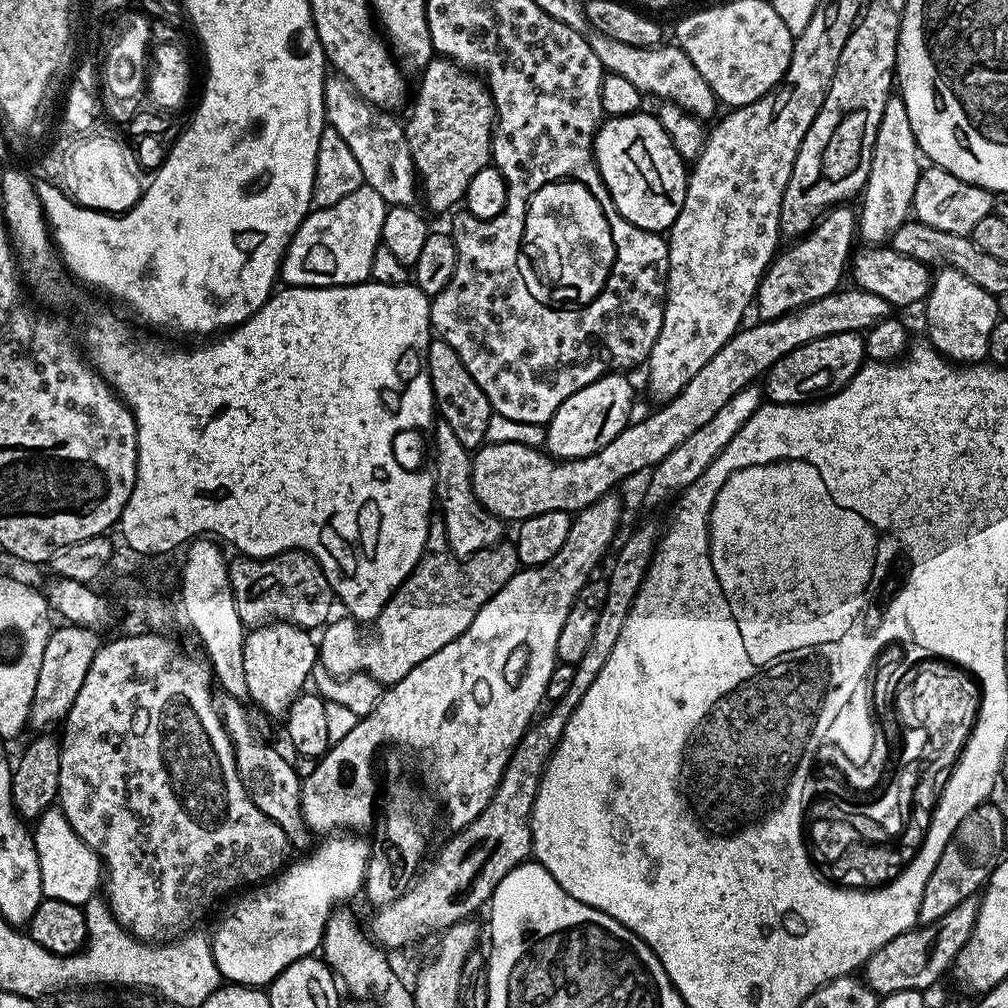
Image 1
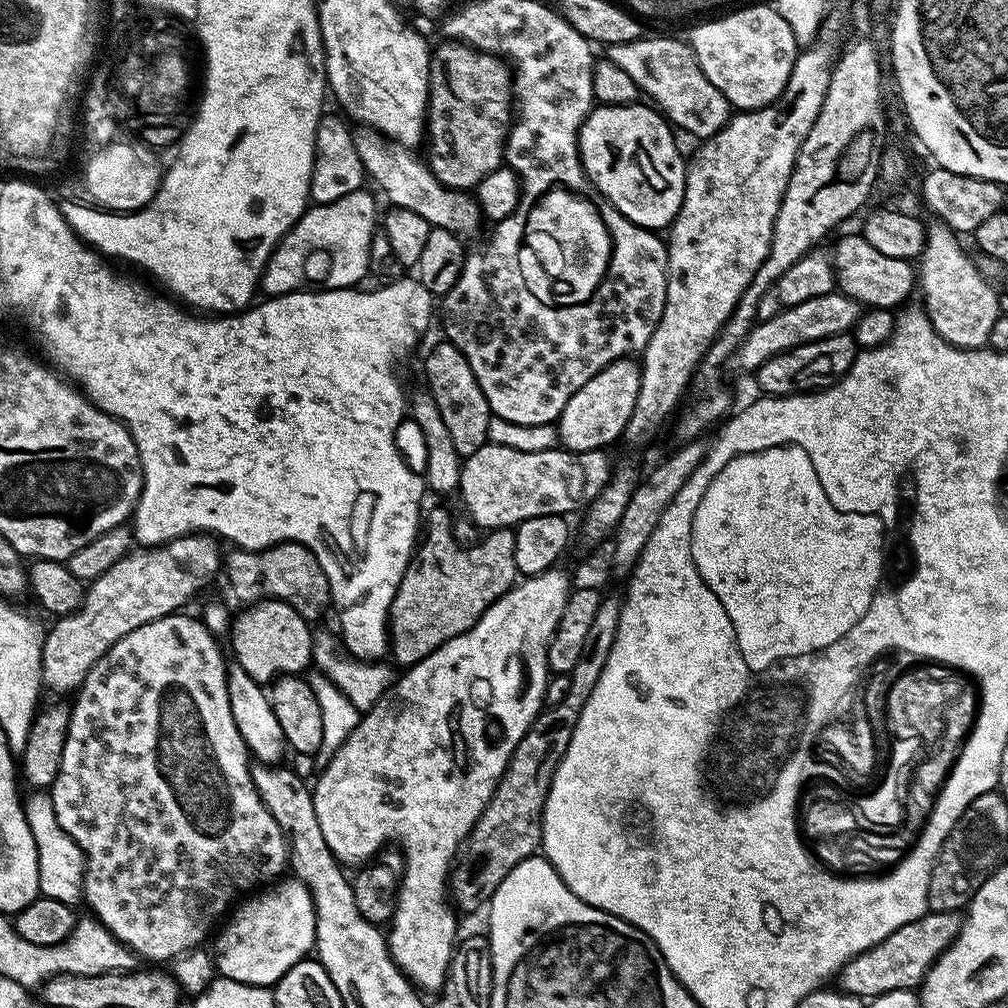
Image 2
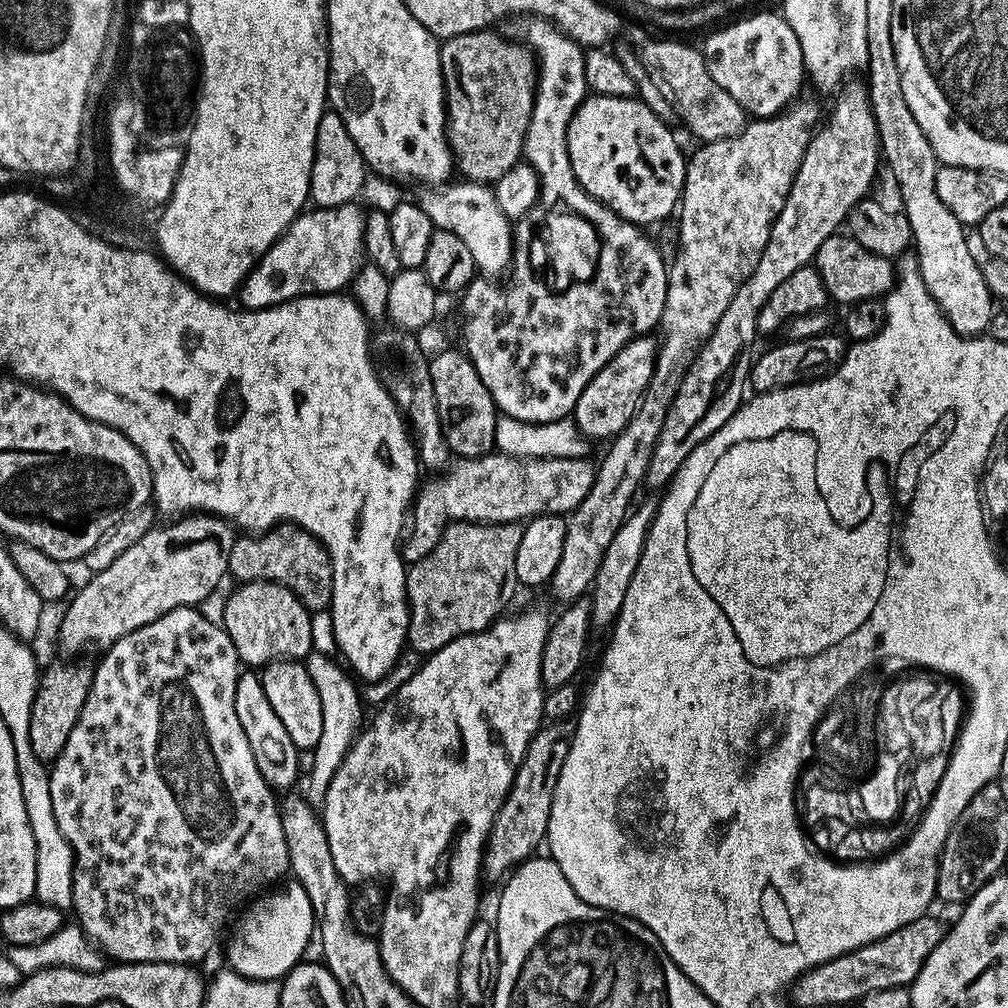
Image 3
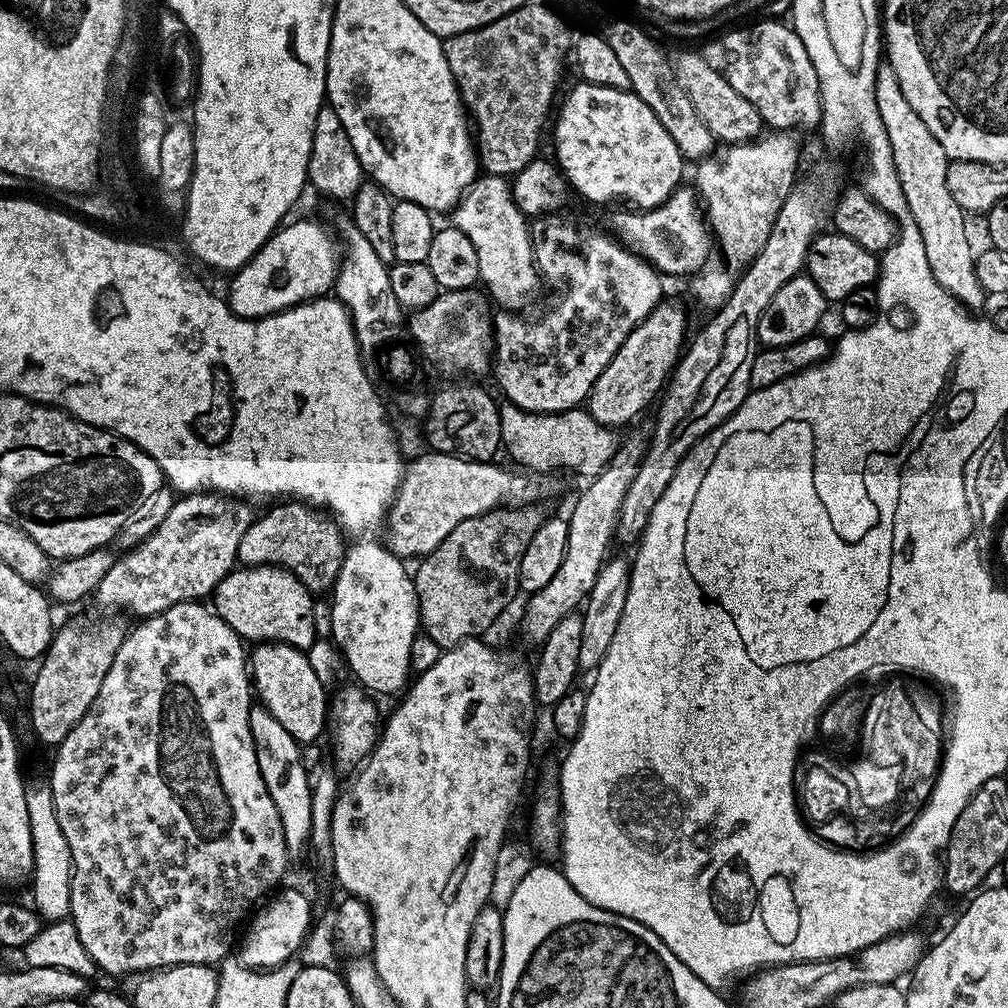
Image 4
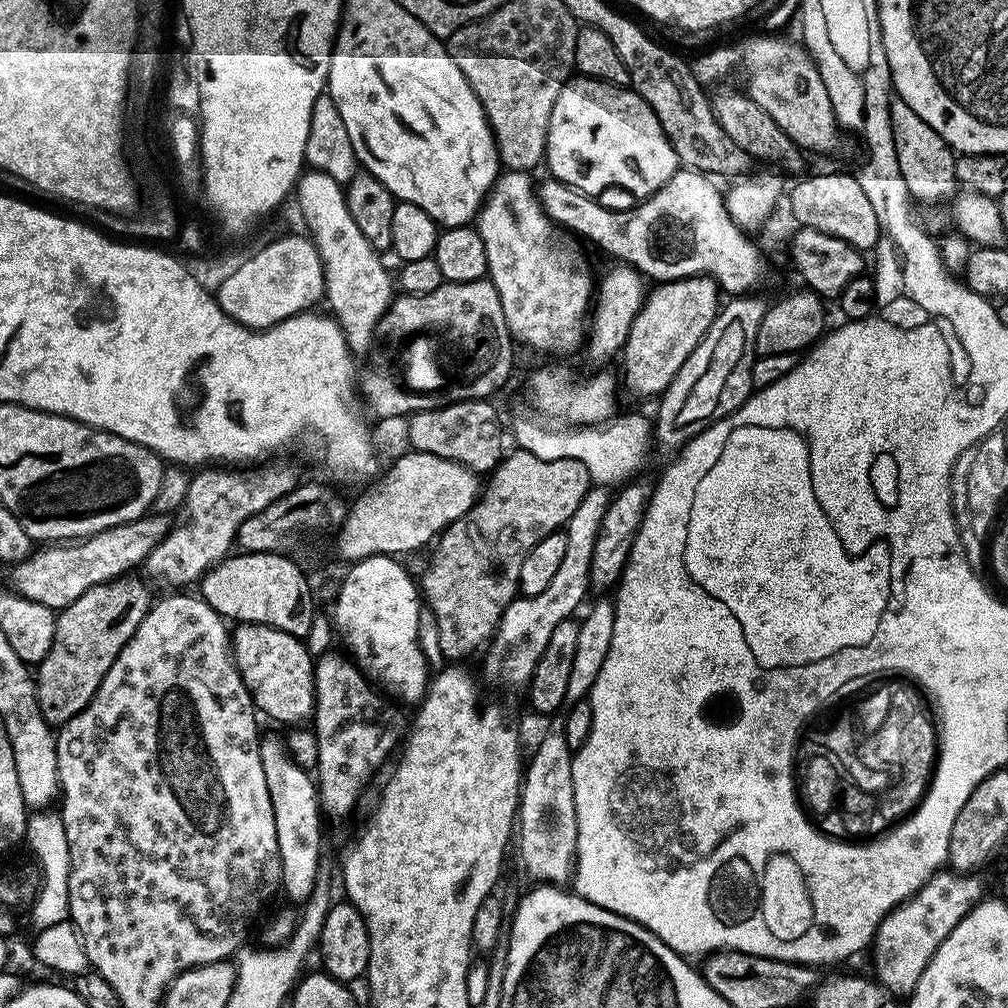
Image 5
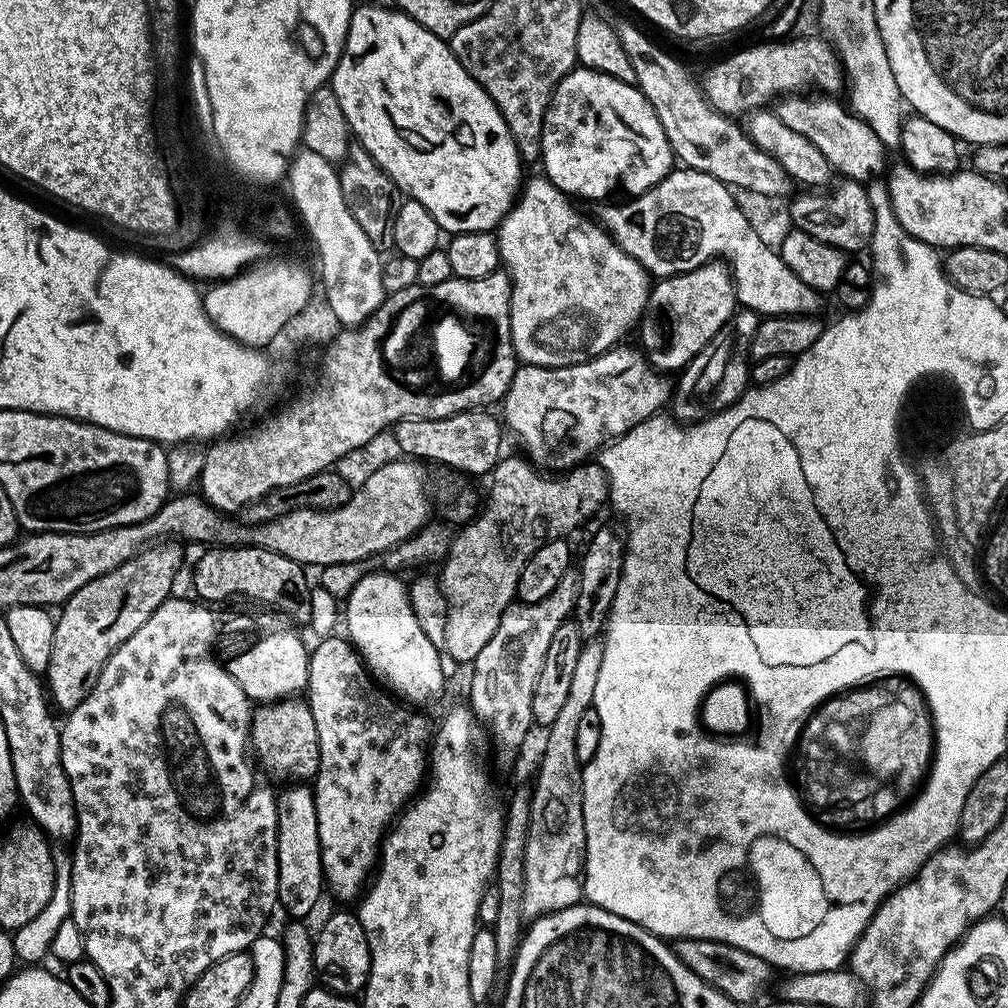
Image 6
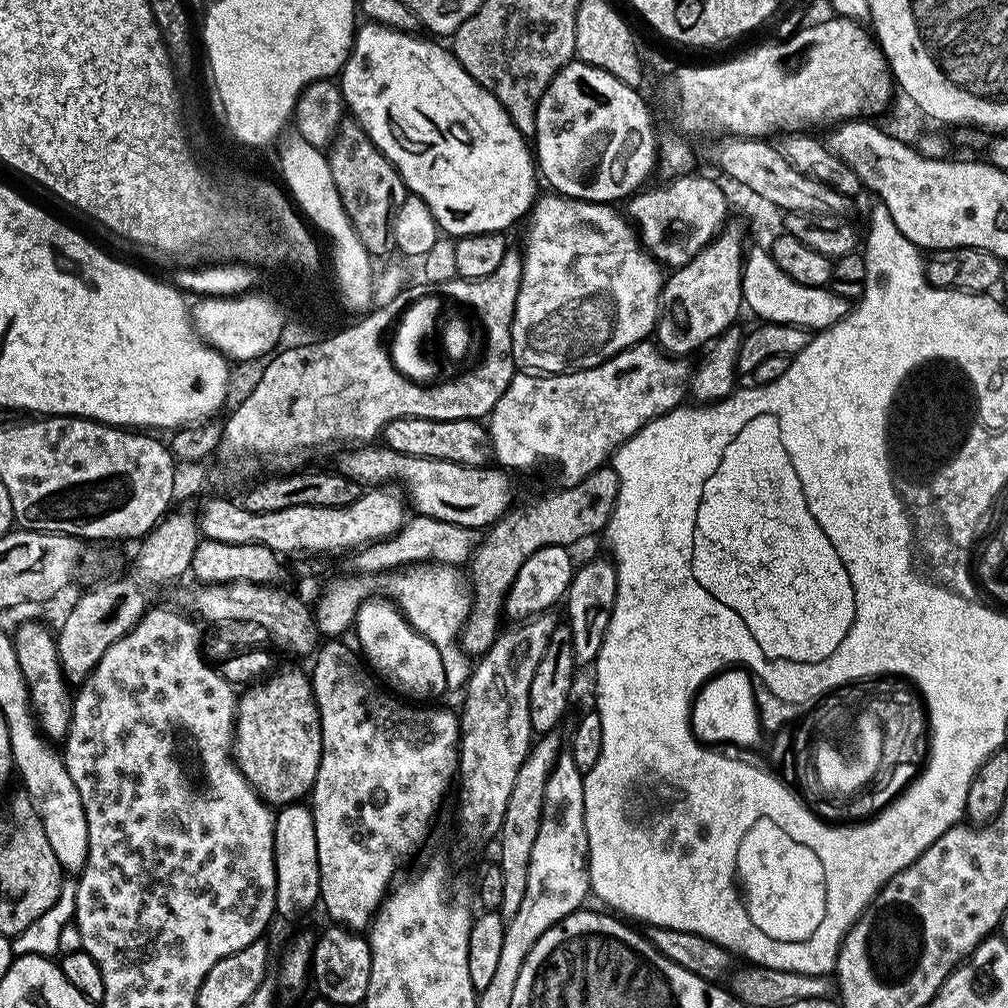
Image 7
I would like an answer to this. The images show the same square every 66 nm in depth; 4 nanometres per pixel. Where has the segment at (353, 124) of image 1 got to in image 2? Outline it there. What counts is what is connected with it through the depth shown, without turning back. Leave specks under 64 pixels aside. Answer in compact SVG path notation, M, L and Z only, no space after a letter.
M363 126L355 129L356 149L358 158L362 158L362 166L367 179L372 180L384 191L389 205L414 210L414 214L422 214L426 222L433 228L450 230L457 234L472 232L482 221L482 211L477 204L475 195L459 188L448 188L440 184L423 159L416 157L417 153L411 148L404 148L395 140L376 131L375 128Z

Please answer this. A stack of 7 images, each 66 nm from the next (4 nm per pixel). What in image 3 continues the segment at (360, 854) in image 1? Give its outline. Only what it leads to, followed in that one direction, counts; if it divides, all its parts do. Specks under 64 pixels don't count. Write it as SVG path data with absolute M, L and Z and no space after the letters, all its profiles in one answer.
M292 882L289 888L276 886L265 891L259 898L251 901L239 913L234 927L231 929L232 937L228 940L228 964L231 971L242 974L251 980L274 980L279 981L287 976L291 968L296 967L305 959L304 951L308 948L308 939L313 939L316 914L310 906L310 898L306 898L306 890L302 890L300 885Z

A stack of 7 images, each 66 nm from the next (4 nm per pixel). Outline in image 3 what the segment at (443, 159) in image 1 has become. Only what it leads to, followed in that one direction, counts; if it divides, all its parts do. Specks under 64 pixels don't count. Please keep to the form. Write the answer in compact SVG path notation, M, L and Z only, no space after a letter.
M496 30L458 34L440 44L444 99L448 110L448 144L452 147L455 171L461 172L465 181L492 186L506 170L521 163L524 135L530 126L536 101L538 61L531 48L520 44L499 36Z

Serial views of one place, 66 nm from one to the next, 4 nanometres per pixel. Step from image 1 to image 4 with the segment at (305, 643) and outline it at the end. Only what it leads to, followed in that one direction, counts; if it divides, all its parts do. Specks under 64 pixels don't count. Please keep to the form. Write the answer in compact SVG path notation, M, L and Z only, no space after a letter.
M274 564L237 567L218 582L210 600L226 626L234 629L245 642L275 642L307 650L318 639L313 593L298 582L295 574Z

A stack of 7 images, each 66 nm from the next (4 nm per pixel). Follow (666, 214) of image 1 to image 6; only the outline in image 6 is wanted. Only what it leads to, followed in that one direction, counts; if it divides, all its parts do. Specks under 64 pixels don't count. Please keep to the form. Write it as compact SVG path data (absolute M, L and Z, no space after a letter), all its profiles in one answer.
M575 67L571 72L567 72L563 78L558 82L558 86L552 92L552 101L548 104L546 110L546 118L542 126L542 138L540 139L540 160L544 168L542 168L543 175L551 180L552 184L560 189L561 192L567 194L569 197L585 196L591 202L600 202L611 194L615 188L621 188L622 191L628 192L629 197L640 196L646 190L654 187L660 179L667 176L674 168L674 157L672 154L672 147L666 138L666 134L662 130L662 122L658 122L658 114L654 114L654 106L650 106L650 102L645 96L640 93L639 88L635 84L627 84L626 82L618 82L618 78L610 78L601 72L595 72L589 68Z

